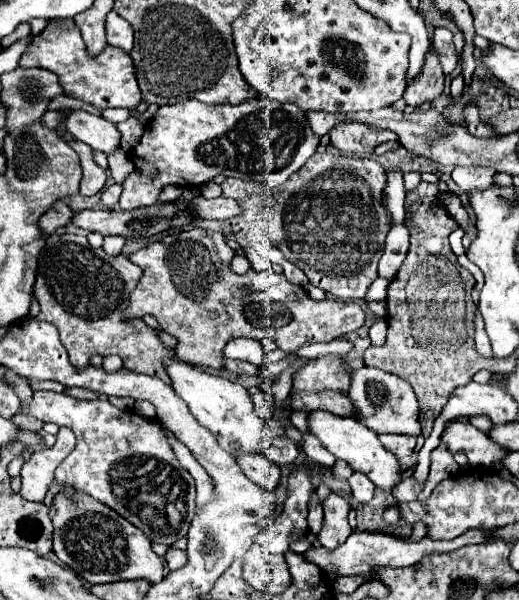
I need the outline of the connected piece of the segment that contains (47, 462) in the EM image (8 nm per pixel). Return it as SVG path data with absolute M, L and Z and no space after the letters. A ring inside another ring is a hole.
M62 427L56 435L56 443L50 449L44 449L40 453L32 453L30 461L22 467L22 491L20 495L28 501L44 501L52 481L54 481L54 469L64 461L64 457L70 455L70 451L76 445L76 437L70 429Z

